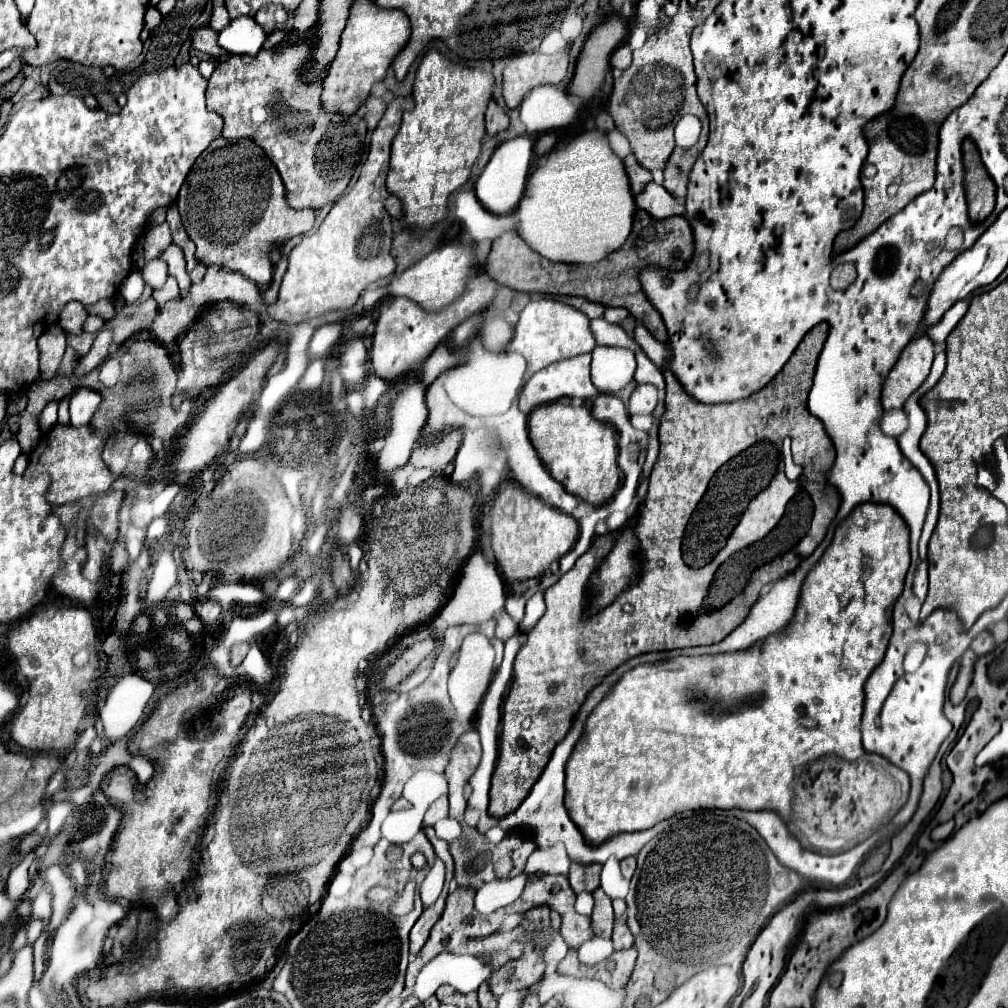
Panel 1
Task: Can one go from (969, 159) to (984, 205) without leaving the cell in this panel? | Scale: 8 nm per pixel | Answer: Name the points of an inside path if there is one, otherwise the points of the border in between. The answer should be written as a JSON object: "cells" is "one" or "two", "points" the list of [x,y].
{"cells":"one","points":[[987,204]]}

